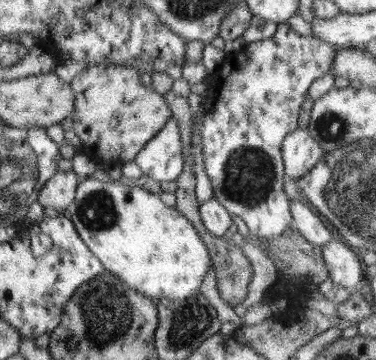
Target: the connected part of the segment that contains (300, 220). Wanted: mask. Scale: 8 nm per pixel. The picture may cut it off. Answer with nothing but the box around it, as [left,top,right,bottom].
[290,199,334,247]

